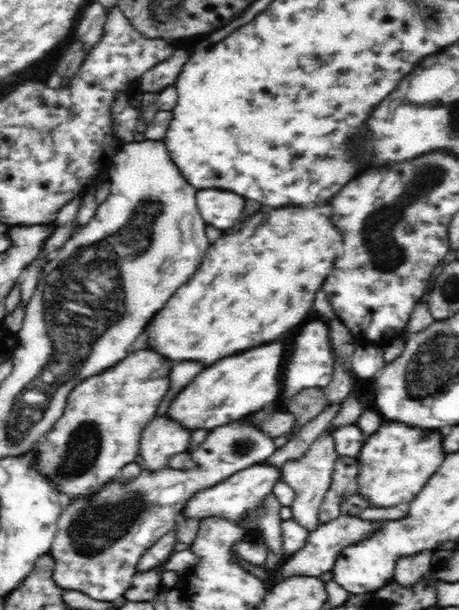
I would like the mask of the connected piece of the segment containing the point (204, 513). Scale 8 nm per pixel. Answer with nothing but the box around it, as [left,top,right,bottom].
[179,463,282,521]

